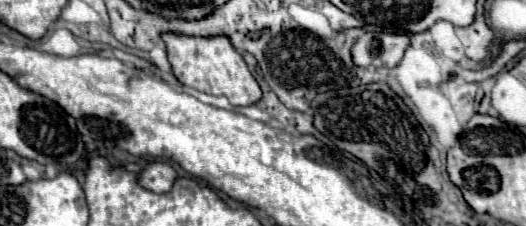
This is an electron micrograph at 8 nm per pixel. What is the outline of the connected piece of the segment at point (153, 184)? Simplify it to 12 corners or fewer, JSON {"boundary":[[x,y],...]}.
{"boundary":[[150,162],[138,184],[150,192],[168,192],[176,172],[166,162]]}

